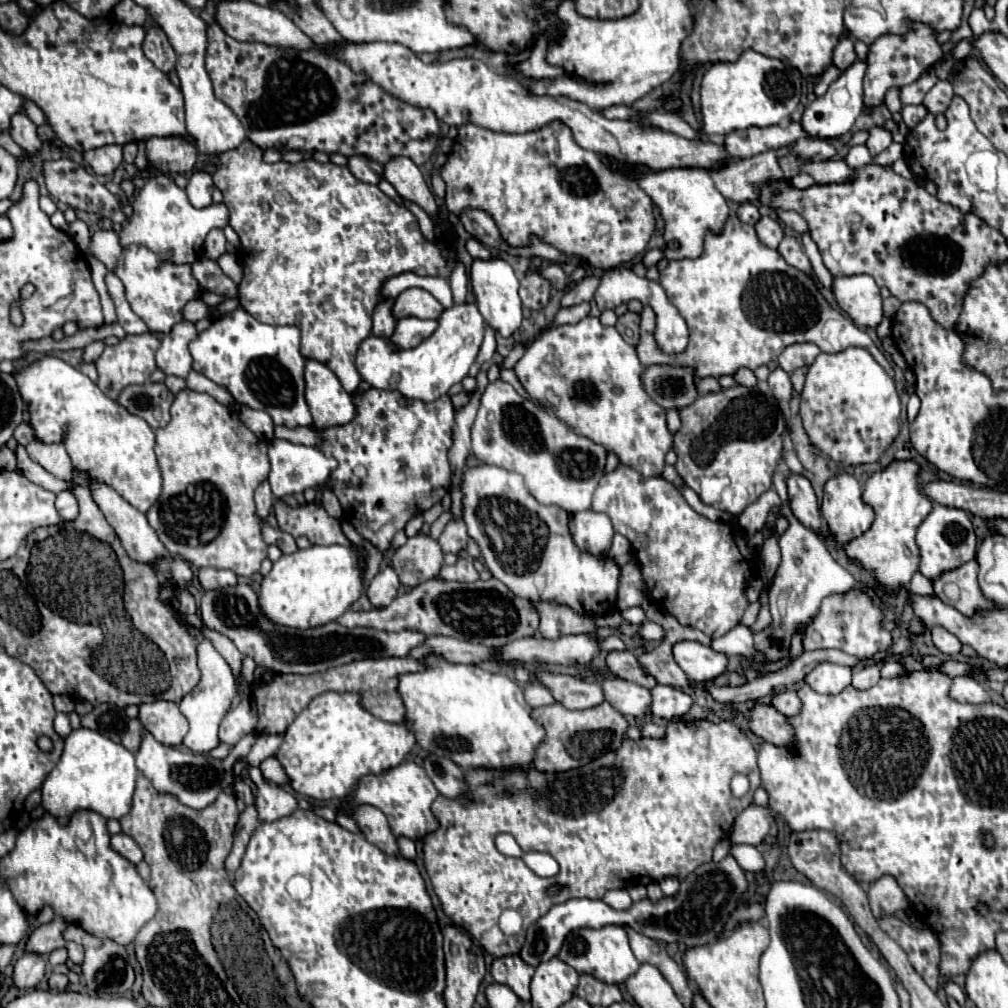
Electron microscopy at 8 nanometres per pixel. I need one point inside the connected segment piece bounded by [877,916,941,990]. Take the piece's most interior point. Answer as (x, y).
(922, 946)

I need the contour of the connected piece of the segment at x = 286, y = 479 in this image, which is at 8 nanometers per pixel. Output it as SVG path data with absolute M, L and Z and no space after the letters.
M273 440L269 446L269 462L271 462L271 472L267 476L273 496L283 498L291 492L303 492L305 488L321 488L329 480L331 470L337 468L335 458L323 456L323 452L315 446L301 446L293 444L287 440Z

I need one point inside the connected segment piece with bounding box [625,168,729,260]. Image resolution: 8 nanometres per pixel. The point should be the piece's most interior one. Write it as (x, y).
(689, 202)

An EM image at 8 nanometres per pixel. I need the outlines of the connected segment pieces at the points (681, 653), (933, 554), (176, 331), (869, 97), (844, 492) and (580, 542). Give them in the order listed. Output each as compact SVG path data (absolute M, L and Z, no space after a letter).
M677 642L673 646L675 662L693 678L693 682L715 680L727 672L729 658L723 652L715 652L711 646L699 642Z
M935 504L931 514L919 526L917 544L921 550L919 572L931 580L935 580L939 574L943 574L947 570L959 568L963 562L973 560L975 552L977 552L977 538L975 538L969 514L965 510L943 506L943 504Z
M183 320L177 326L173 326L173 330L163 336L161 346L155 354L157 366L165 374L187 378L187 374L191 372L191 366L193 366L193 358L189 354L189 342L193 338L197 338L195 324Z
M911 24L911 32L903 36L881 36L869 46L867 56L867 74L863 80L863 102L865 106L881 106L883 96L889 88L903 88L915 82L923 72L929 70L939 58L943 50L937 44L937 32L923 24Z
M839 474L827 480L821 514L837 544L847 544L861 536L875 520L873 508L863 502L861 486L851 474Z
M593 510L577 512L569 522L571 536L575 544L593 556L607 556L613 540L613 526L607 514L599 514Z

